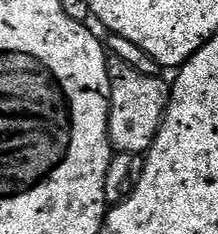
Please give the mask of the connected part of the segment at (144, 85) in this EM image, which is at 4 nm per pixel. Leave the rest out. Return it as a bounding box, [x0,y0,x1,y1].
[108,58,170,156]

